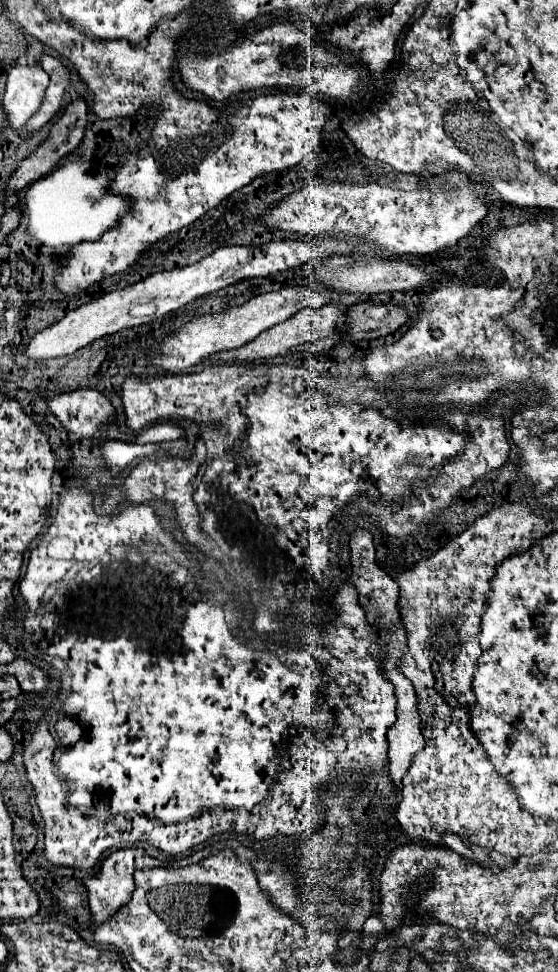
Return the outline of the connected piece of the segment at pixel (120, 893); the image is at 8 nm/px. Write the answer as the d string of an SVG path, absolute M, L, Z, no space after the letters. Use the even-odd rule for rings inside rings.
M131 847L131 849L117 849L113 851L99 867L99 871L93 875L93 877L85 877L81 879L85 889L87 889L87 895L89 895L89 905L91 905L91 913L95 917L97 923L103 923L107 921L111 915L115 915L115 911L125 903L129 901L135 885L133 885L133 871L135 869L153 869L153 867L161 867L163 865L163 859L157 859L157 857L151 857L145 849L139 849L139 847Z

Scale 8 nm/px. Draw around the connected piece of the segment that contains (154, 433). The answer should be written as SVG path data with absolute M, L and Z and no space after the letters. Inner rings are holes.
M153 425L147 427L145 433L137 433L137 443L163 443L163 441L173 441L183 435L183 429L175 425Z

